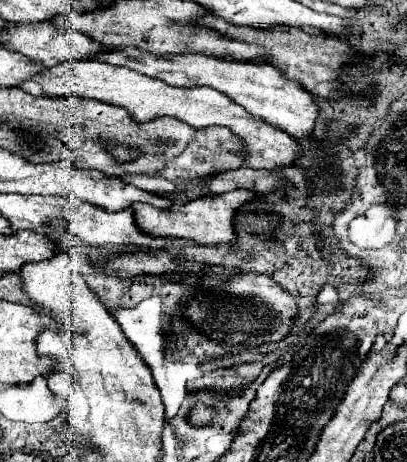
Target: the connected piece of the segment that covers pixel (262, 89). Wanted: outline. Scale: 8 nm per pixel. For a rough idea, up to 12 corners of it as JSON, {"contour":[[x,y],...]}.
{"contour":[[139,48],[95,56],[177,88],[211,86],[293,138],[313,134],[311,92],[271,64]]}

